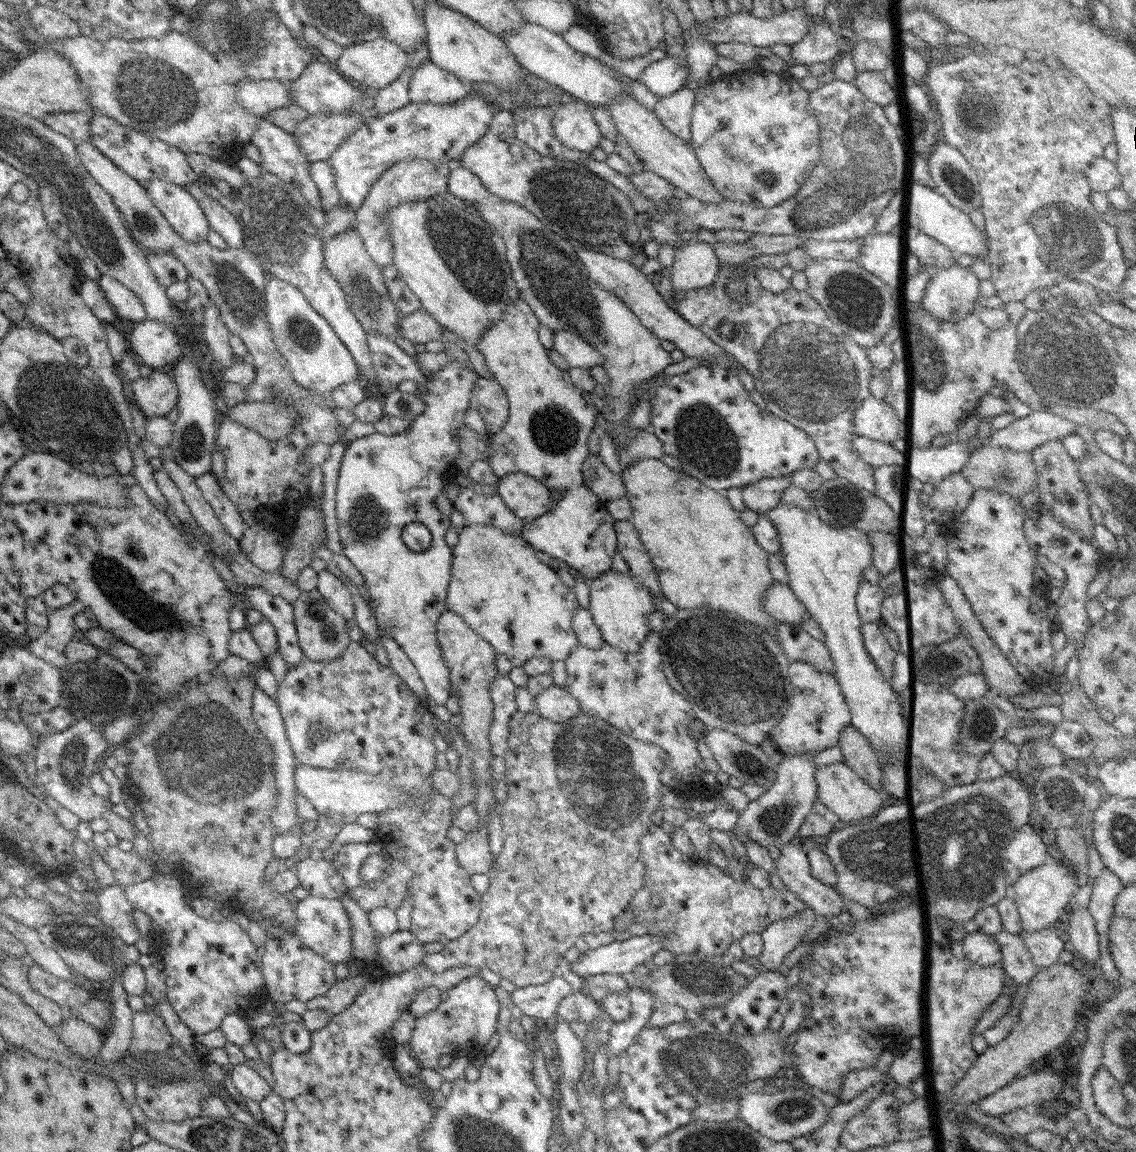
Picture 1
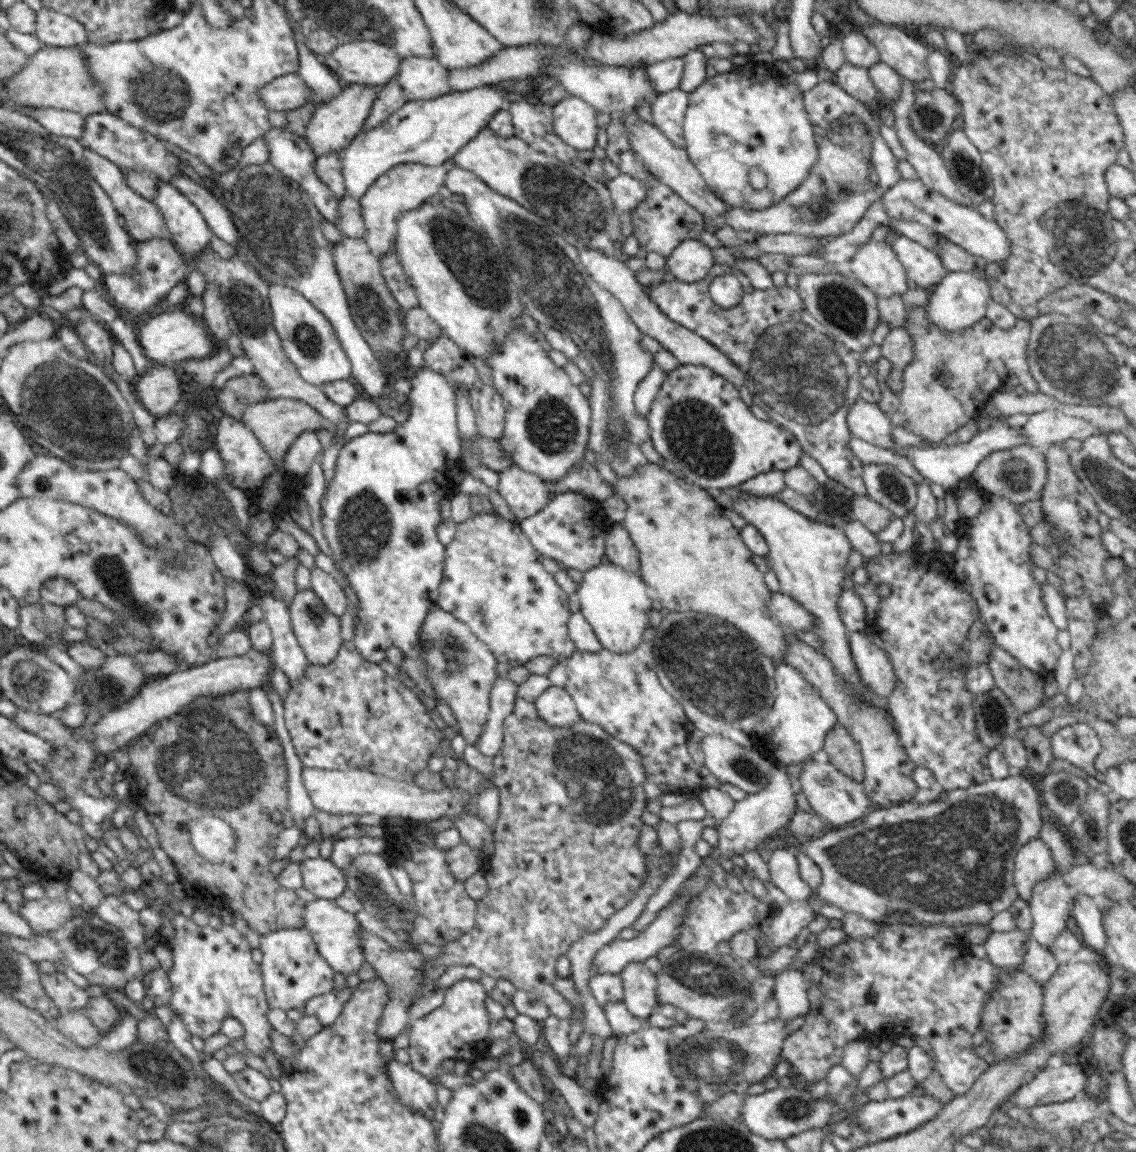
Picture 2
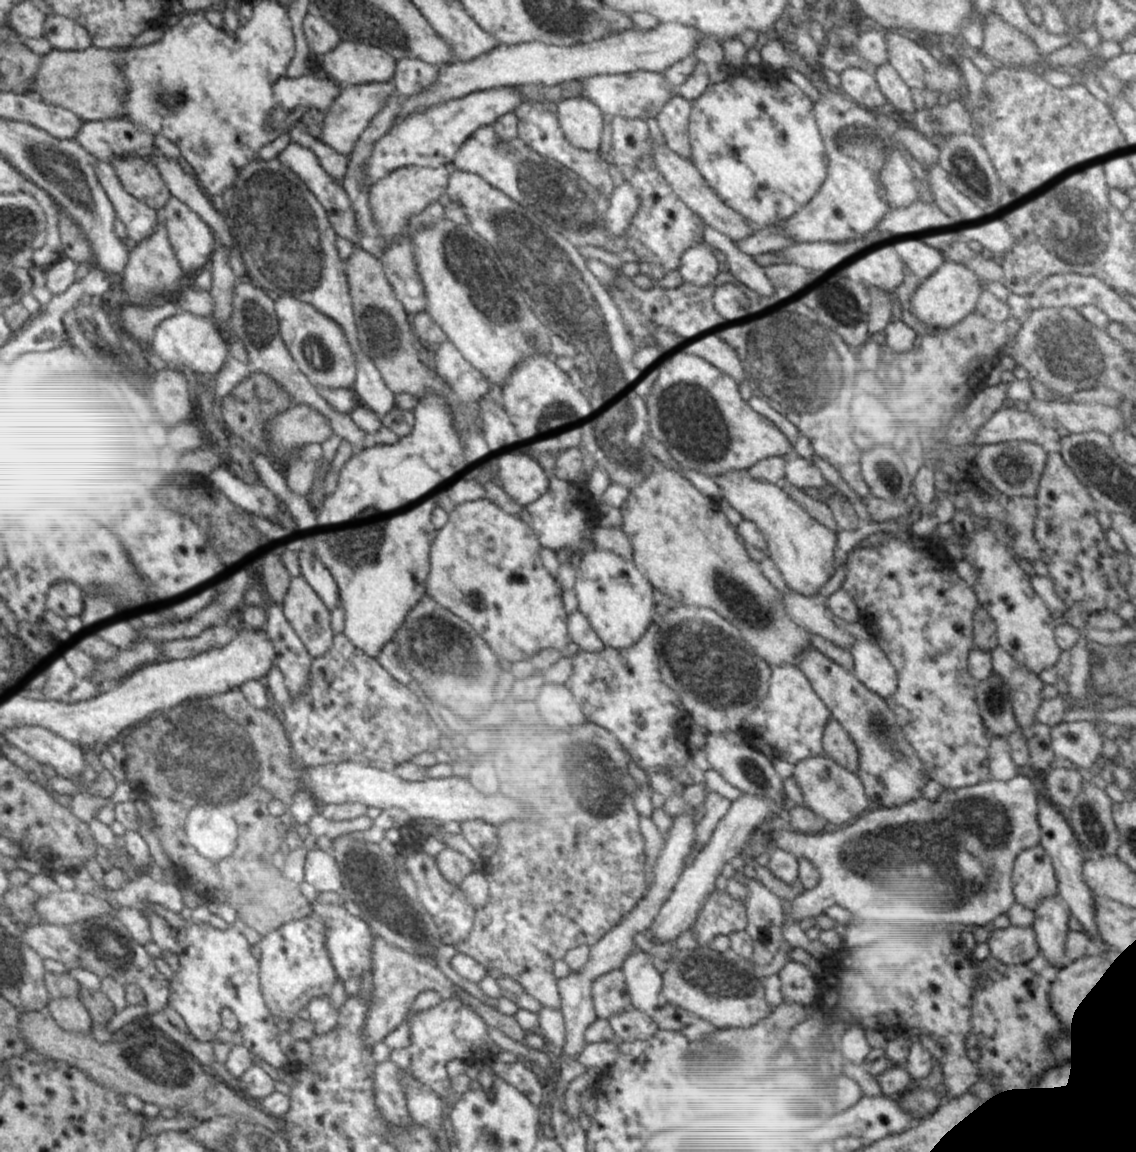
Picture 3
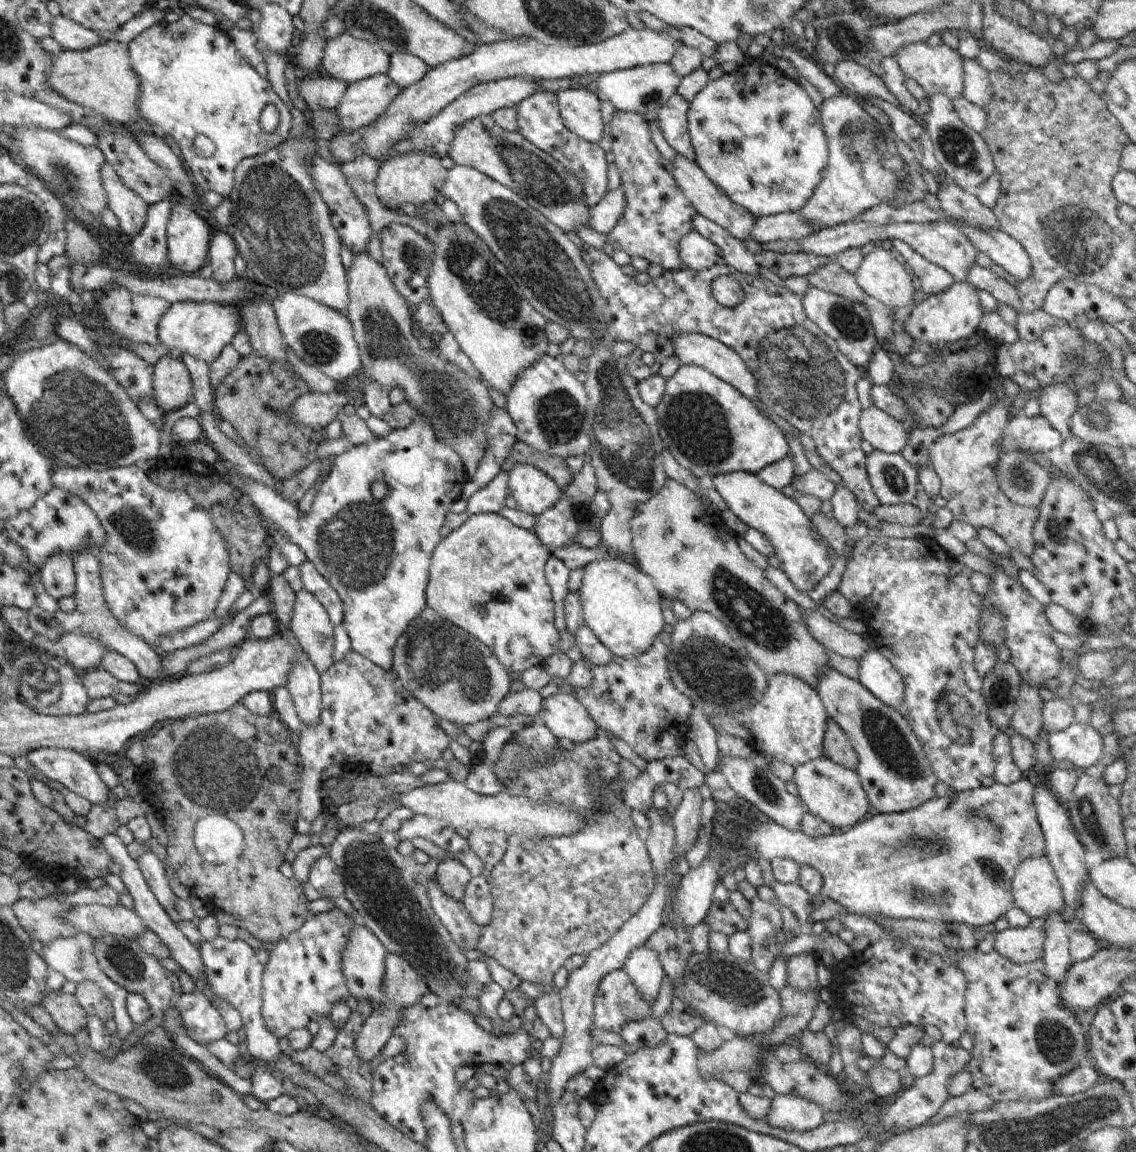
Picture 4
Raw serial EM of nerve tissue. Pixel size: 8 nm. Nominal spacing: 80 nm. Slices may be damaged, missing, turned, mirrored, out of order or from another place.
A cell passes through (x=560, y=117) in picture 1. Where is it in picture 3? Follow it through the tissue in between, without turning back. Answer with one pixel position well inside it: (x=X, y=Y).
(x=583, y=122)

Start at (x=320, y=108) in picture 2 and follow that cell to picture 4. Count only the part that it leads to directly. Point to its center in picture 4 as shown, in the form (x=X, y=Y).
(x=365, y=102)

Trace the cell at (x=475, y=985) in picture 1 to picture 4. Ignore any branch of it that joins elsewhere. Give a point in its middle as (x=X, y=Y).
(x=438, y=1040)

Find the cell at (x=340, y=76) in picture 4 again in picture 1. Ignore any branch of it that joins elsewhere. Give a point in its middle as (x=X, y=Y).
(x=377, y=63)

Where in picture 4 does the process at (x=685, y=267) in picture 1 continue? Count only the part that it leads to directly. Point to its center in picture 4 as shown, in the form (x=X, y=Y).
(x=698, y=253)

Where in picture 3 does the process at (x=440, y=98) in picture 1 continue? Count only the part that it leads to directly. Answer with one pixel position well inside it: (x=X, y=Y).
(x=410, y=77)

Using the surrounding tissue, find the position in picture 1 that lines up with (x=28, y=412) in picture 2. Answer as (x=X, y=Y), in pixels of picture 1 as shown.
(x=29, y=412)

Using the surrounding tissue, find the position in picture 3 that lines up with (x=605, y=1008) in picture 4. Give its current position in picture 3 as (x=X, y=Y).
(x=604, y=1006)

